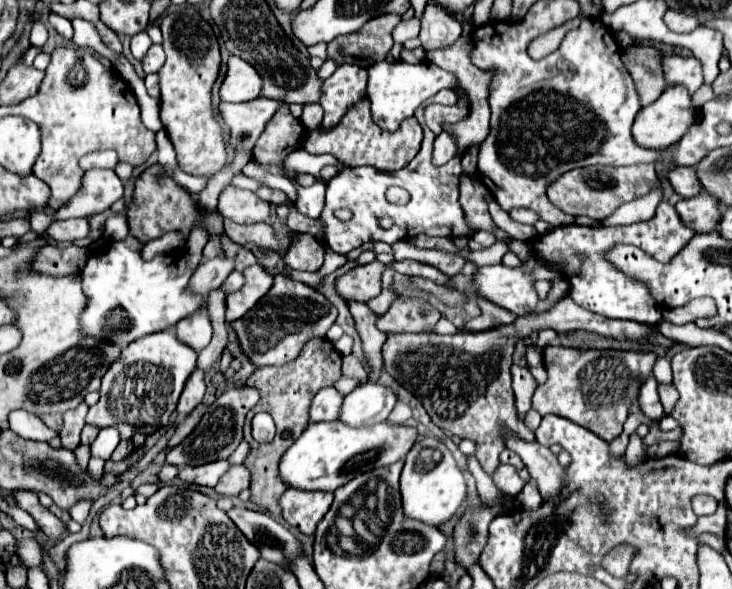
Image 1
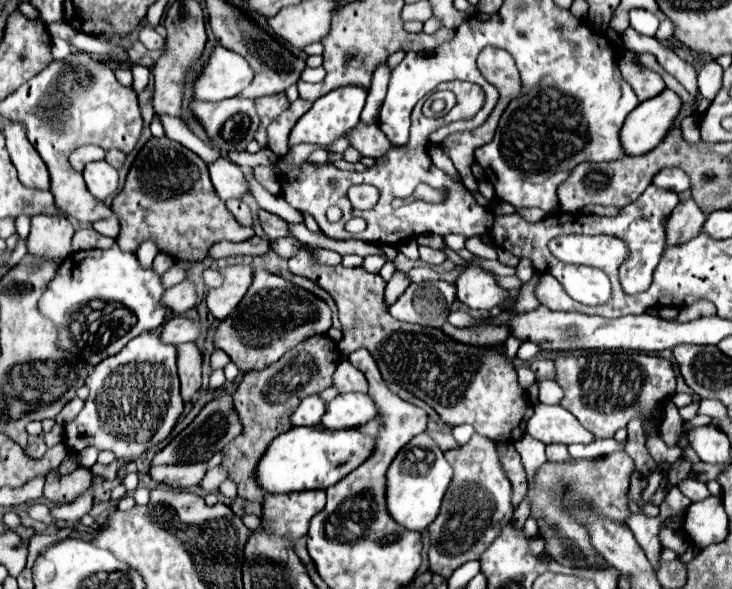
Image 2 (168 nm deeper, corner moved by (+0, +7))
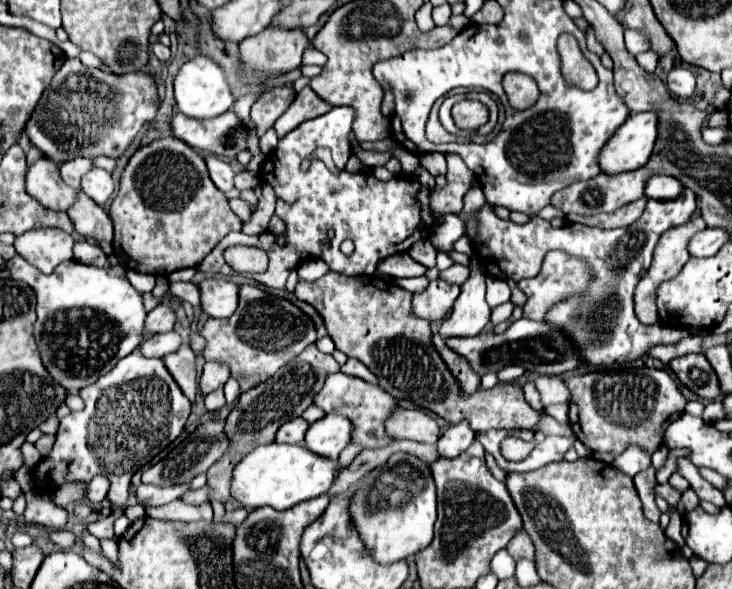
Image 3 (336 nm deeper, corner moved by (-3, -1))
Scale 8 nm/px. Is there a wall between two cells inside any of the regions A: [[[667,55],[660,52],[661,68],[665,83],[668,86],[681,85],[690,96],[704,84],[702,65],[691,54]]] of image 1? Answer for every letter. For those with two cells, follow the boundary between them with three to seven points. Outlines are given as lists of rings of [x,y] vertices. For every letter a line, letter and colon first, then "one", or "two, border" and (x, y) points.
A: one

